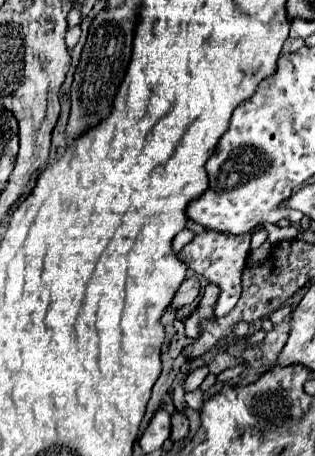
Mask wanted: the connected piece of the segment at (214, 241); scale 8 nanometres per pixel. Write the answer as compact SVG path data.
M207 230L207 232L195 234L195 238L177 254L179 260L187 264L189 270L207 278L211 284L219 286L219 298L215 302L213 316L229 314L229 310L237 304L241 296L241 272L245 268L245 260L249 254L249 240L251 240L251 234L227 236L227 234L217 234Z

